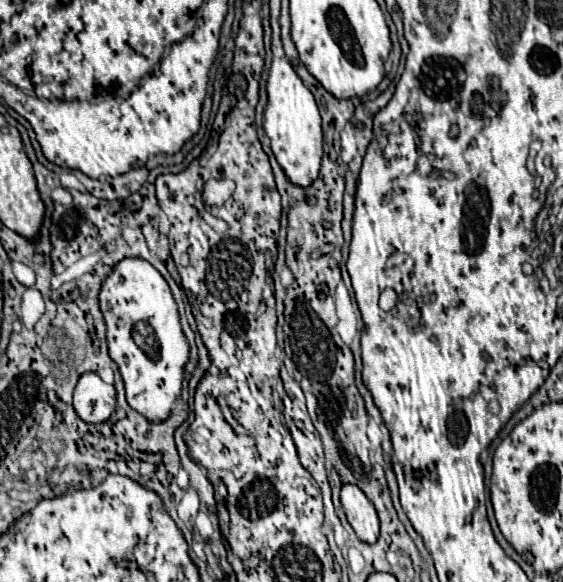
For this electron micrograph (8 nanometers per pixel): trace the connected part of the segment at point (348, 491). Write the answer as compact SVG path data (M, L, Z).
M345 484L341 490L343 510L357 538L367 544L375 544L379 532L379 518L367 496L353 484Z

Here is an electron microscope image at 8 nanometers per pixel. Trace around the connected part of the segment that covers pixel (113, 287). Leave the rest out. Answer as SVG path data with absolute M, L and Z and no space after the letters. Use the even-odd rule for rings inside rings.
M125 258L103 282L99 304L107 324L109 356L117 362L119 372L125 380L129 406L145 416L149 422L167 420L175 400L181 396L183 368L189 362L189 344L181 330L177 304L173 300L169 284L149 262L141 258ZM139 320L145 320L153 326L159 346L163 346L159 360L147 358L143 350L139 350L139 346L133 342L131 328Z

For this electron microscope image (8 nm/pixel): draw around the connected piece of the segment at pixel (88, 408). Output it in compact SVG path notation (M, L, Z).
M85 372L73 392L73 408L77 416L87 424L105 422L117 404L115 386L107 384L95 372Z

